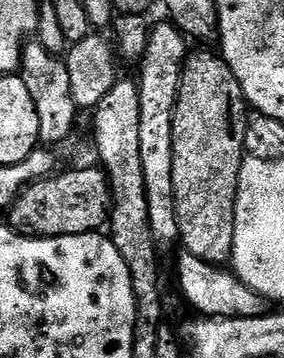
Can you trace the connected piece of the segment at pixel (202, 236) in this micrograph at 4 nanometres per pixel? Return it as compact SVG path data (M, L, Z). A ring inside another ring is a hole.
M193 51L184 62L174 106L174 206L178 216L180 244L183 251L202 258L202 262L224 266L231 261L234 246L234 214L240 181L240 168L246 159L244 135L250 108L238 86L238 78L215 51Z

